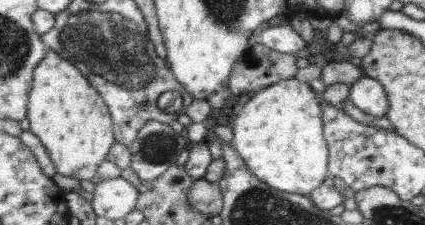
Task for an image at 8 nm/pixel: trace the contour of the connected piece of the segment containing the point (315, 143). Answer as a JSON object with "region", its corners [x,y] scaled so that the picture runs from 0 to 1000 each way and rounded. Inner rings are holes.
{"region":[[[678,347],[607,404],[551,538],[546,644],[569,693],[588,764],[635,831],[678,858],[725,871],[744,831],[776,809],[772,760],[772,640],[762,613],[762,533],[755,431],[729,369]]]}

